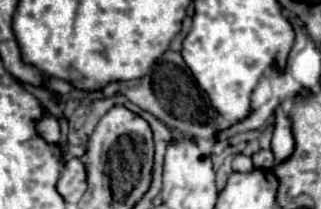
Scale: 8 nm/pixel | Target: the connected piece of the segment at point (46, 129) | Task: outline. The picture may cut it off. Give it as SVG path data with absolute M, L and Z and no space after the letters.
M44 115L42 119L38 119L36 131L46 143L58 143L60 141L60 127L58 127L56 117L52 117L52 115Z

